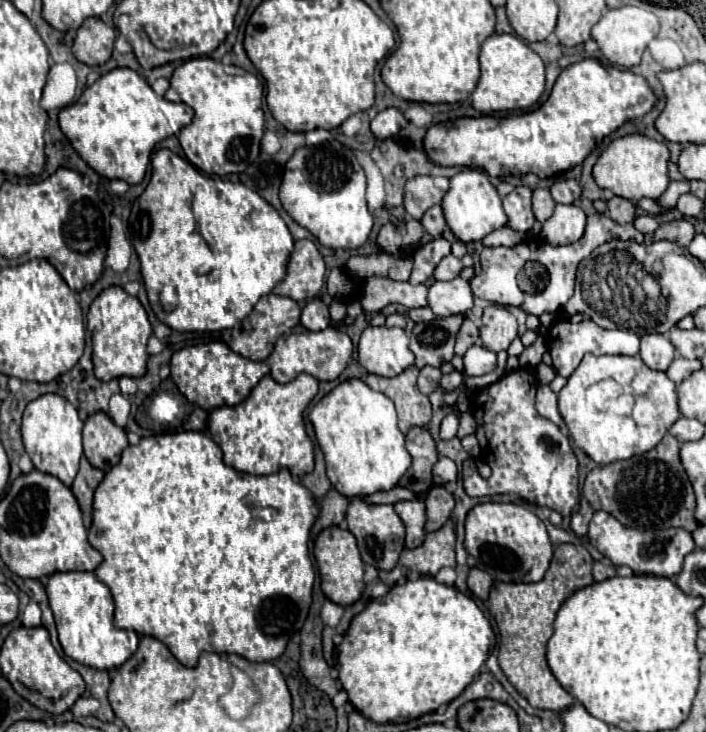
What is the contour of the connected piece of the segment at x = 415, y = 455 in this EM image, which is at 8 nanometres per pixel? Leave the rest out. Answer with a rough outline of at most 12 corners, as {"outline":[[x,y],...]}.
{"outline":[[412,427],[406,449],[412,465],[398,485],[424,495],[438,461],[428,429]]}

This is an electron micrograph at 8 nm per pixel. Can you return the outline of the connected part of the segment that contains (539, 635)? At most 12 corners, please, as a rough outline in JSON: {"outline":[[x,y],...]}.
{"outline":[[560,543],[544,579],[490,589],[498,663],[536,709],[574,703],[546,663],[560,605],[594,583]]}

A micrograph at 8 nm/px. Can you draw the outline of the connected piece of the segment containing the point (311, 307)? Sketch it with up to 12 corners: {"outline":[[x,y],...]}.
{"outline":[[320,299],[304,305],[300,323],[322,331],[330,323],[328,307]]}

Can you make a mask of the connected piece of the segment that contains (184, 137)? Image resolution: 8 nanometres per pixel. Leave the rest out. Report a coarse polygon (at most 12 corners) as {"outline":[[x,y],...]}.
{"outline":[[210,57],[180,63],[166,99],[194,109],[178,139],[208,175],[260,155],[262,81]]}

